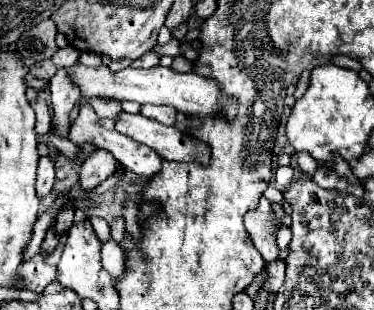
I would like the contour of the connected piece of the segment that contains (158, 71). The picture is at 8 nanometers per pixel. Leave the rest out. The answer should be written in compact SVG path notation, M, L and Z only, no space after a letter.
M80 63L66 69L72 83L80 89L82 97L106 97L114 101L136 101L140 105L172 105L186 115L224 115L230 121L236 117L236 101L226 97L216 81L200 77L196 73L176 73L170 67L150 67L150 69L134 69L126 67L112 73L106 65L102 67L84 67Z

